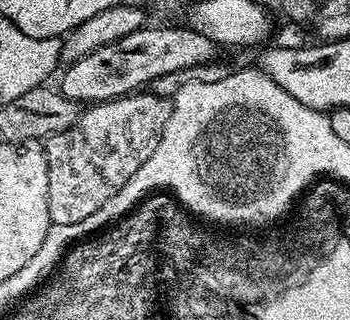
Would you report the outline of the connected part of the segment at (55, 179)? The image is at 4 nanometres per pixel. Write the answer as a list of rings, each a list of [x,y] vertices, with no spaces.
[[[134,91],[124,97],[117,97],[114,101],[99,101],[90,104],[86,109],[89,109],[86,113],[85,110],[78,112],[77,122],[71,127],[67,127],[67,131],[59,131],[55,135],[51,135],[43,145],[47,159],[47,211],[49,220],[54,225],[80,223],[82,219],[88,219],[94,211],[99,211],[99,207],[103,207],[103,203],[107,203],[107,199],[111,199],[114,195],[119,195],[119,191],[123,191],[127,179],[131,179],[131,175],[135,175],[135,171],[139,171],[139,167],[143,167],[143,163],[147,163],[147,159],[151,159],[151,151],[155,151],[155,147],[159,147],[159,139],[163,139],[163,127],[167,127],[167,119],[171,119],[173,103],[168,97],[160,97],[148,91]]]

